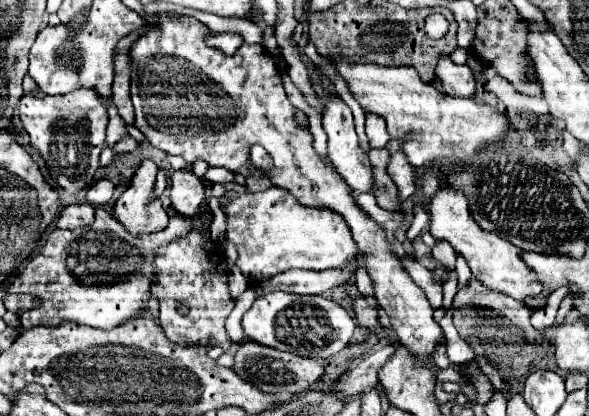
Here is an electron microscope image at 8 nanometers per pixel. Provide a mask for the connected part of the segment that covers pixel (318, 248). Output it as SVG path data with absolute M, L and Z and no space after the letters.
M268 187L260 193L230 193L232 199L226 203L228 219L226 219L226 237L238 249L238 269L244 273L250 285L258 285L268 281L270 277L288 271L288 269L312 269L312 271L326 271L326 269L342 269L346 263L354 261L358 255L358 247L350 235L348 225L344 225L342 217L336 217L330 209L312 209L302 207L286 189Z

